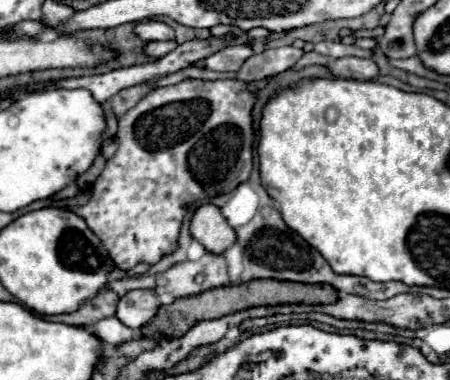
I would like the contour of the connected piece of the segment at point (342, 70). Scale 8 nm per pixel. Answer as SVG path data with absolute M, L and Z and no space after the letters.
M342 57L330 65L330 73L342 79L360 79L370 81L378 77L378 67L370 59L362 57Z

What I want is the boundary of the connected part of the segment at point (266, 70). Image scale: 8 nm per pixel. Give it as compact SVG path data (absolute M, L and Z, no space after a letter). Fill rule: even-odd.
M280 47L280 49L264 49L260 55L252 55L242 69L238 71L238 79L242 81L258 81L276 73L290 69L300 57L302 49L296 47Z

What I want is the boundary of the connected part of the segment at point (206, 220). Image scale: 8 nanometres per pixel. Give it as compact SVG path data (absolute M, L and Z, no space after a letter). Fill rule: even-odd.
M202 205L196 209L190 225L190 233L200 241L206 251L220 255L236 243L236 231L228 227L228 221L216 205Z

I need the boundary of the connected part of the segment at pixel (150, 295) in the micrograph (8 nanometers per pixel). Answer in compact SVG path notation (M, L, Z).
M140 289L126 293L120 303L116 317L132 329L140 329L146 323L150 323L156 317L156 311L160 309L160 299L152 289Z

